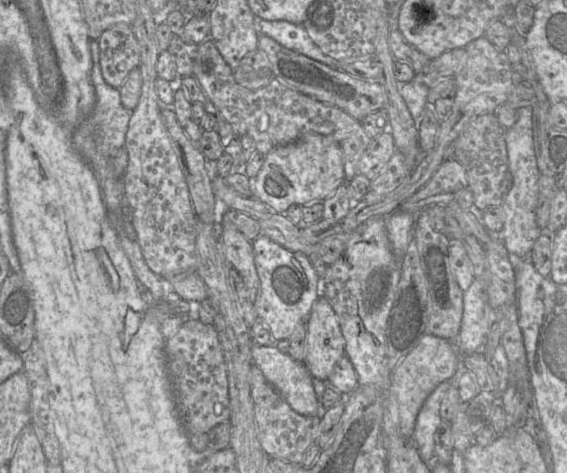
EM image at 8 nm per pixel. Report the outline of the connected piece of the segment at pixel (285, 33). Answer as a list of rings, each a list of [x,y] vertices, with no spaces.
[[[255,16],[255,26],[260,34],[271,37],[283,47],[306,55],[333,69],[339,69],[339,61],[325,55],[302,24],[285,20],[269,21]]]

